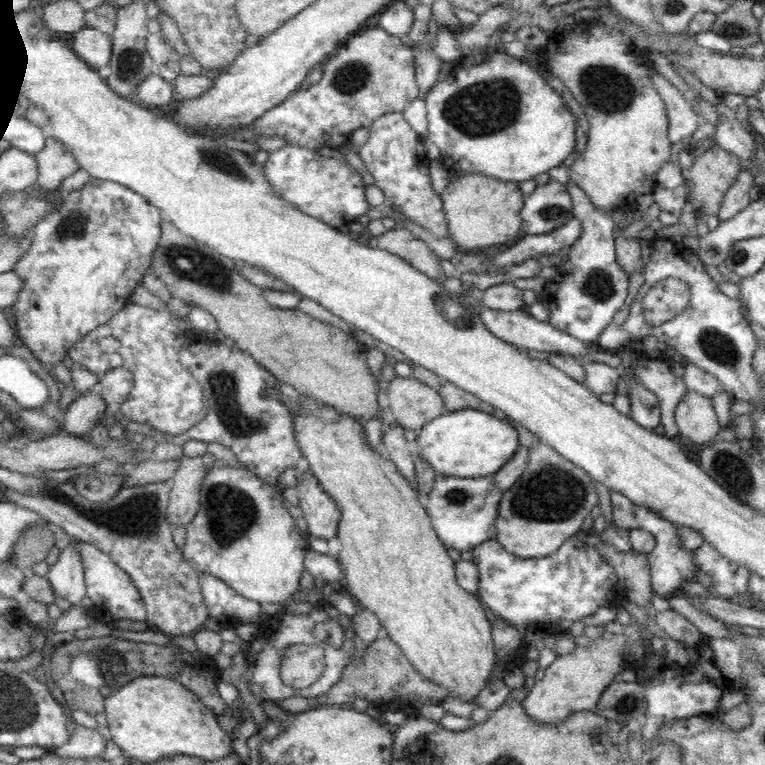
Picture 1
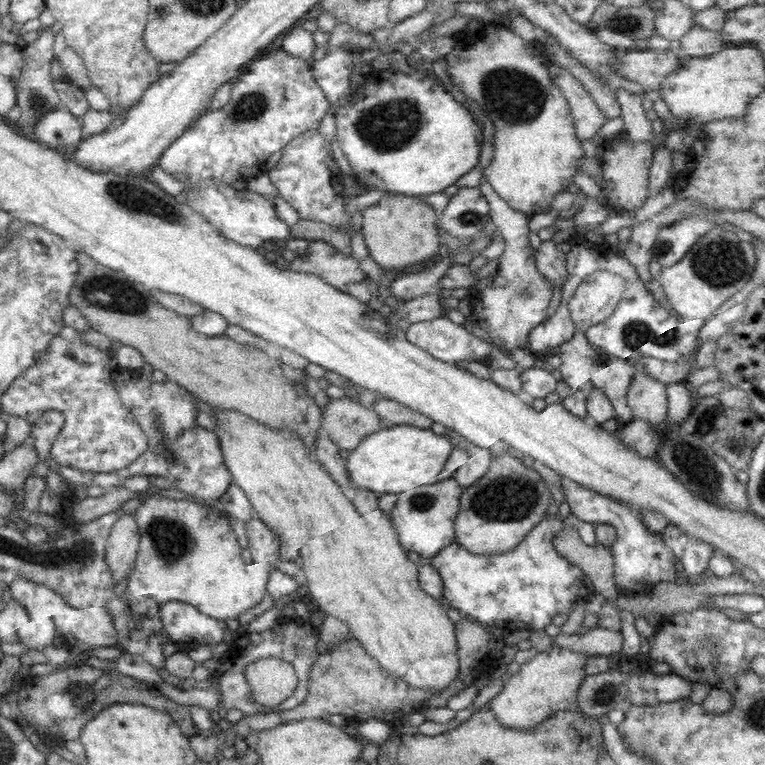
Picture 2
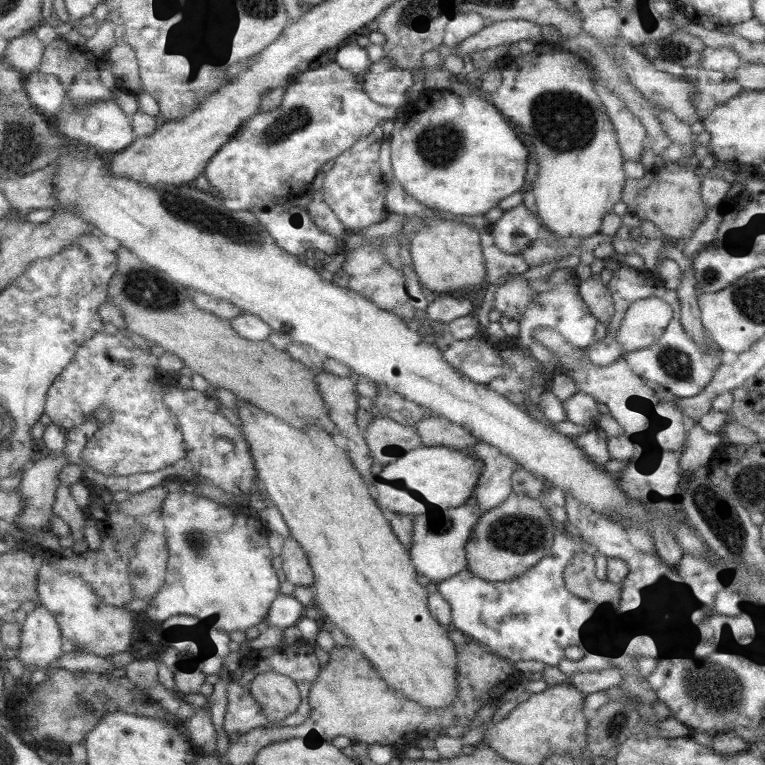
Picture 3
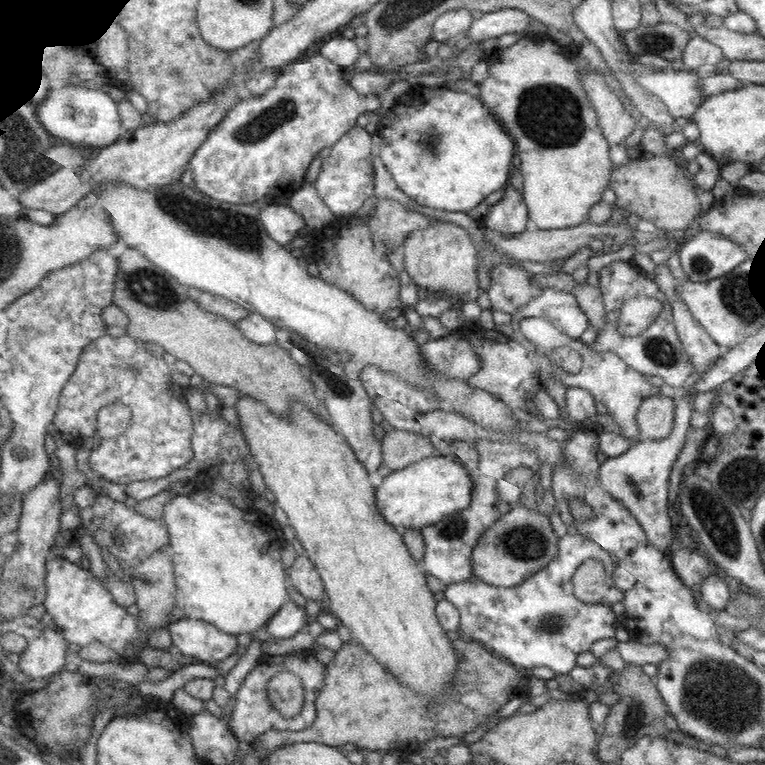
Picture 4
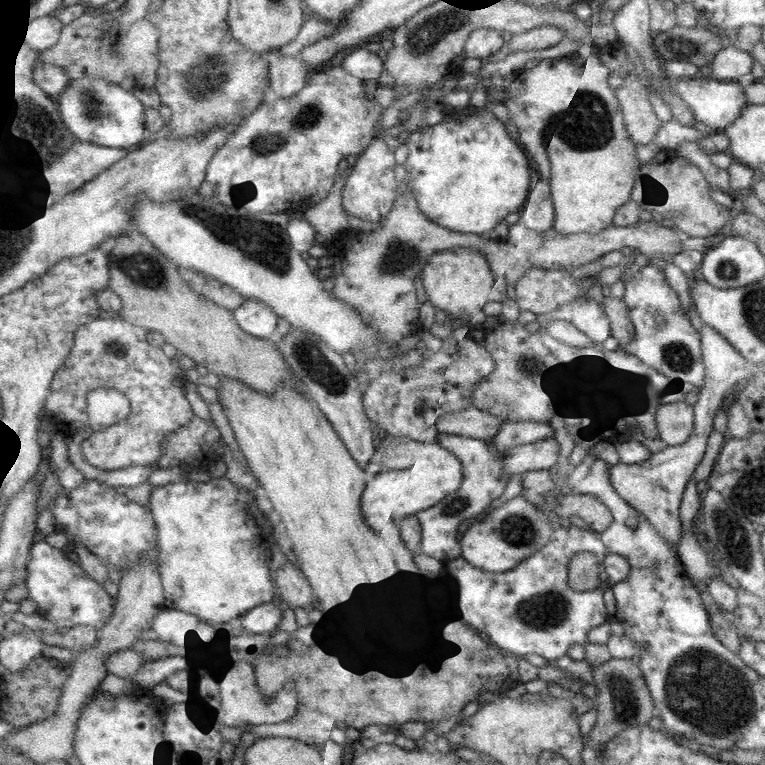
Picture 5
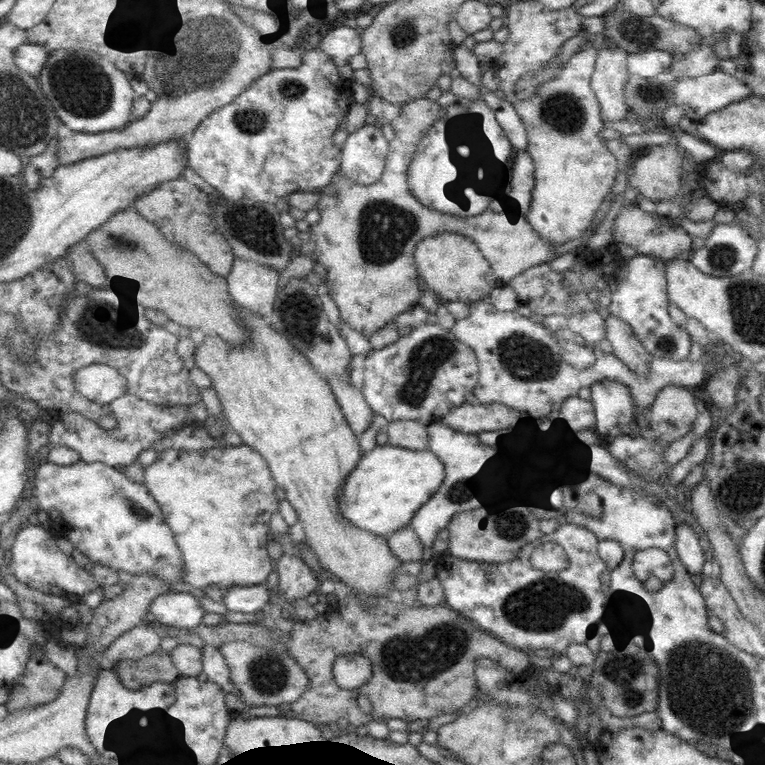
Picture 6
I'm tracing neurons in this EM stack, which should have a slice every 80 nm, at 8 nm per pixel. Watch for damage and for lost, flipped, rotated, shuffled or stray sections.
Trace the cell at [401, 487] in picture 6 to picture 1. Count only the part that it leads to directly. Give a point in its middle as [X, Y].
[468, 443]

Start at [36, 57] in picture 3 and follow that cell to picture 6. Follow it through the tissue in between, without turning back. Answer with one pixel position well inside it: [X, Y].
[33, 7]

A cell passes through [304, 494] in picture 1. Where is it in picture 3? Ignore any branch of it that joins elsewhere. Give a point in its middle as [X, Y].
[294, 565]

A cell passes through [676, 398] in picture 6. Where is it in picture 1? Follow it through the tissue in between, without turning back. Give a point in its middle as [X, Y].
[696, 421]

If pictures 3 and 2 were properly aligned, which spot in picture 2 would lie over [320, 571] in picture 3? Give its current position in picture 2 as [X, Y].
[308, 550]

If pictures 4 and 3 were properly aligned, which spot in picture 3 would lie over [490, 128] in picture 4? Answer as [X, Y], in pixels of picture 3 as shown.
[499, 135]

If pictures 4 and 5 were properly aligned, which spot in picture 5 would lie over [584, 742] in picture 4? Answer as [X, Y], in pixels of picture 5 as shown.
[570, 731]

